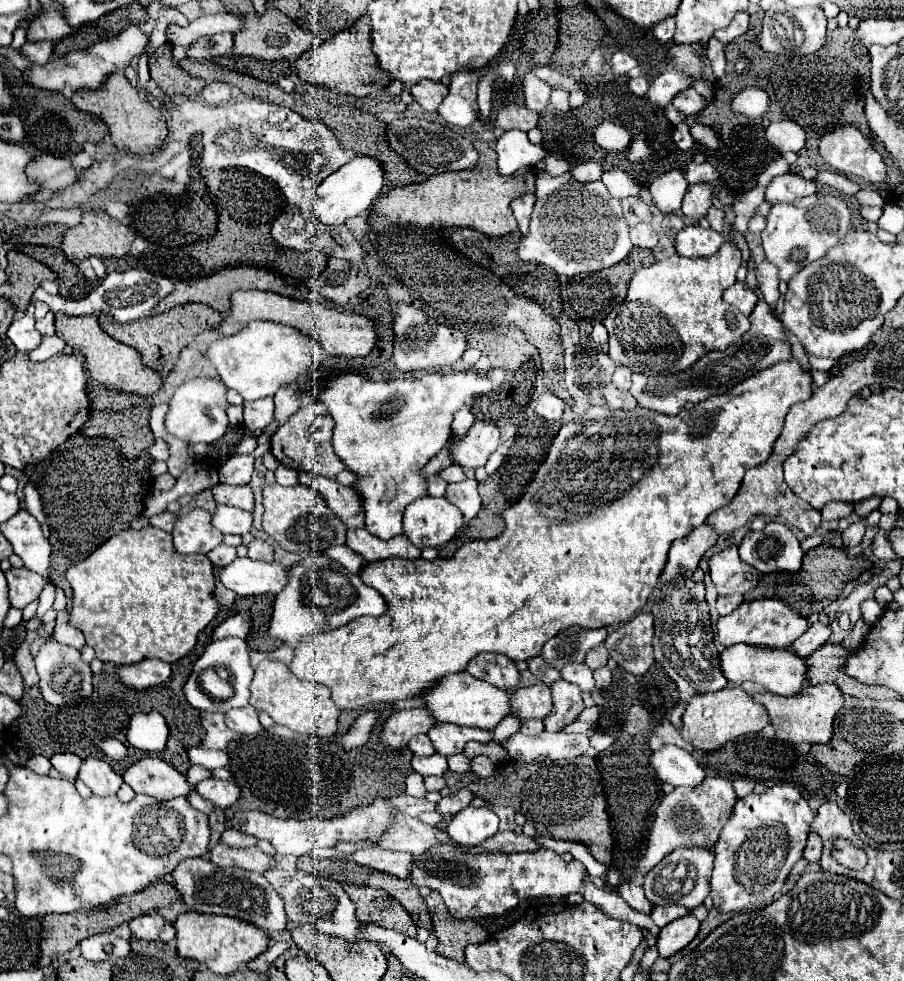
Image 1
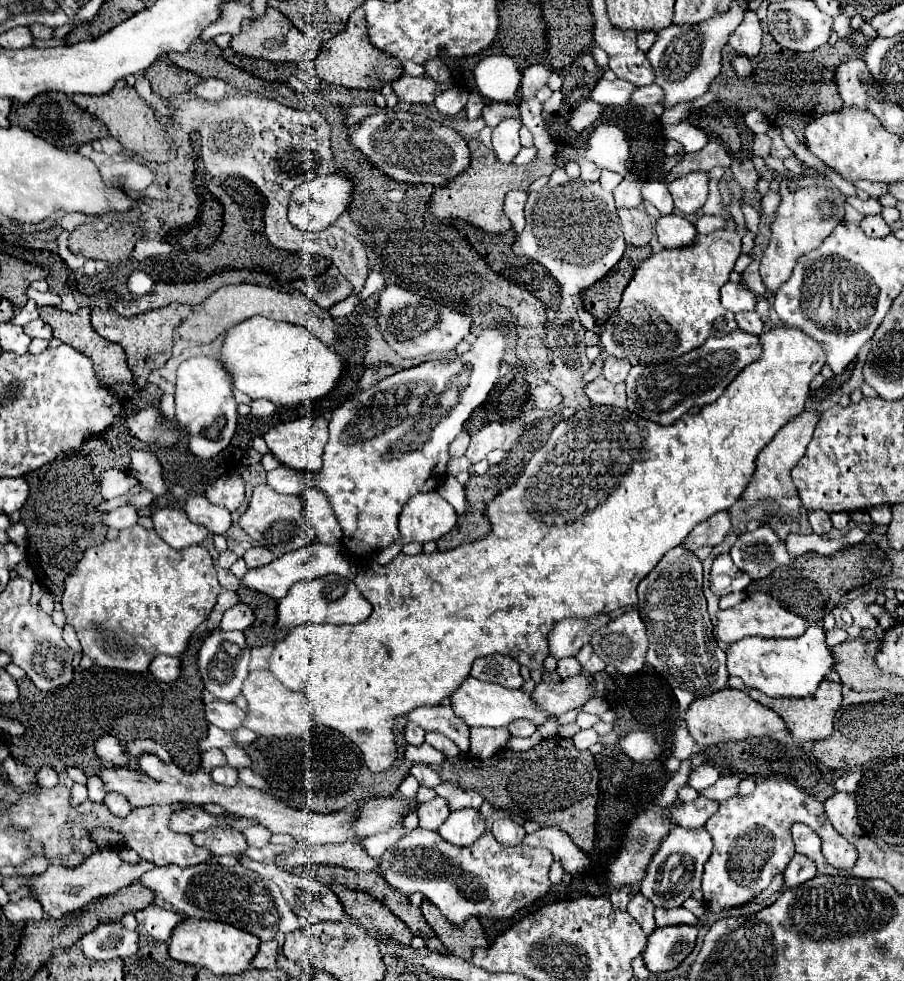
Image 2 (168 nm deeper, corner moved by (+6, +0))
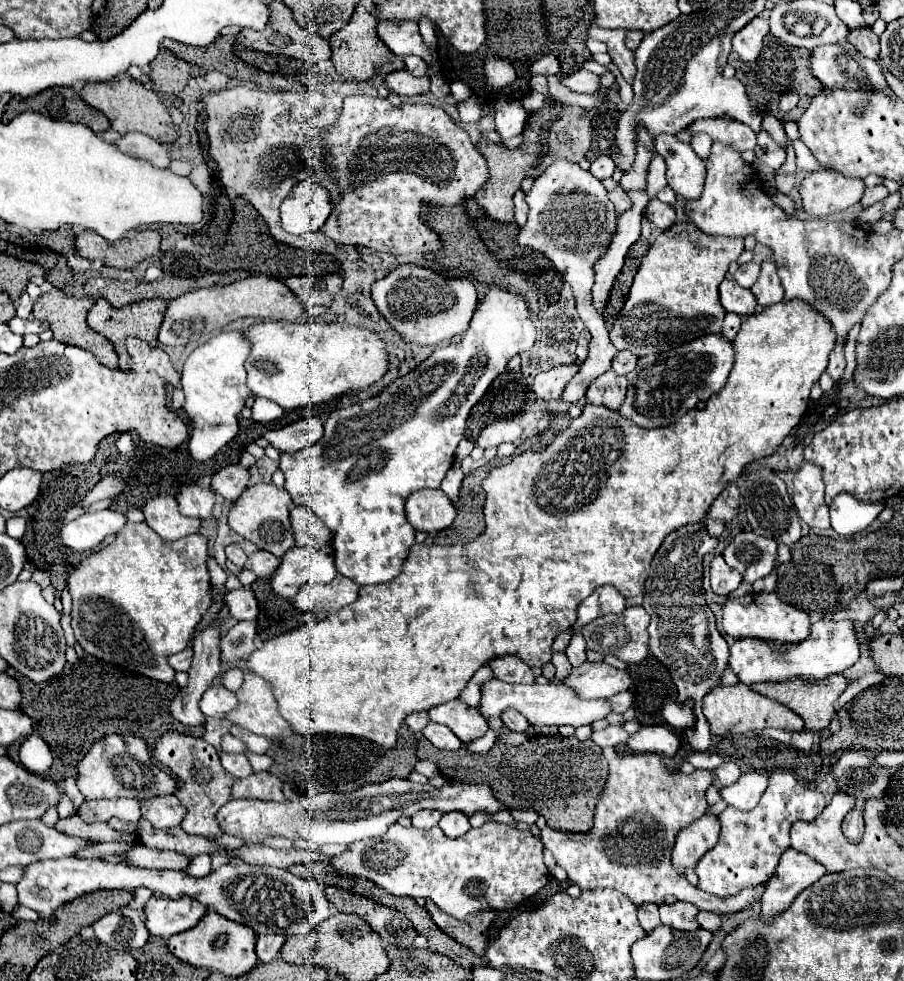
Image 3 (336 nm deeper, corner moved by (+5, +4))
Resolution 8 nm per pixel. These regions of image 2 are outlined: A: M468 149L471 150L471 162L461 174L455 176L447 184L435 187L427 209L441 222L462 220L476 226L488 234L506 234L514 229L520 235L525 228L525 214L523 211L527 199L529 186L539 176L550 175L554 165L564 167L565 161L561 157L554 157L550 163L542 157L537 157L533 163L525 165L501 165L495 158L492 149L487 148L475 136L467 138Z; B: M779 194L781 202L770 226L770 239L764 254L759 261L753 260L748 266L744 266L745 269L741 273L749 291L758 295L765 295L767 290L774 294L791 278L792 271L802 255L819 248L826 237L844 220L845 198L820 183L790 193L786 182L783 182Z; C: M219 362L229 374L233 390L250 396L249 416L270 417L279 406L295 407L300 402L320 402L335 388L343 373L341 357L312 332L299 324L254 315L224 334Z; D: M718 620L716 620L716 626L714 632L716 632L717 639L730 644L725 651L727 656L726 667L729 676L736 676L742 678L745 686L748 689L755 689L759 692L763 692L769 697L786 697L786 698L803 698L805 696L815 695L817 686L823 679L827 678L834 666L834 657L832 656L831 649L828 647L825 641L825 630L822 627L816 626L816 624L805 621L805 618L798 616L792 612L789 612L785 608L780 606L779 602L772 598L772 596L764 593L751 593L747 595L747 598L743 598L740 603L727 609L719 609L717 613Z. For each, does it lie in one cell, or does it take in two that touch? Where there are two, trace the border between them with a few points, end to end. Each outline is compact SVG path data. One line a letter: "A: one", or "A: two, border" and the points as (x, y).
A: two, border (527, 191), (511, 190), (504, 197), (503, 212), (513, 228)
B: two, border (759, 260), (759, 274), (767, 289)
C: two, border (252, 400), (255, 398), (265, 398), (278, 406)
D: two, border (810, 624), (800, 635), (795, 637), (768, 638), (755, 635), (743, 636), (730, 644)

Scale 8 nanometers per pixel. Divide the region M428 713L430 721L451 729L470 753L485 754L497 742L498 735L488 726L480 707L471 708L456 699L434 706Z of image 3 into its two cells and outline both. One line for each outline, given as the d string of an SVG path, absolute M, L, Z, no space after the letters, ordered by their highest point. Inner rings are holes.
M450 700L428 711L430 721L443 724L461 739L461 743L473 742L485 736L488 721L482 716L480 707L467 706L461 700Z
M489 728L485 733L485 736L478 738L475 741L473 740L473 742L463 743L463 745L470 751L470 753L485 754L485 752L488 752L488 750L493 747L493 744L497 742L497 739L498 735L493 729Z

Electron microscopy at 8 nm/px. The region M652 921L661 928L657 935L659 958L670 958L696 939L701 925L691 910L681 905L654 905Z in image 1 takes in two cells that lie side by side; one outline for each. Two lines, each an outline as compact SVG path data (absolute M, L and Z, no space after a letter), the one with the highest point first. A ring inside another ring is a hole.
M654 905L653 911L651 912L652 921L657 924L659 928L663 928L670 924L670 922L686 916L691 913L691 910L681 905Z
M693 913L670 922L663 926L657 935L657 948L659 958L670 958L683 950L692 940L696 939L701 922Z

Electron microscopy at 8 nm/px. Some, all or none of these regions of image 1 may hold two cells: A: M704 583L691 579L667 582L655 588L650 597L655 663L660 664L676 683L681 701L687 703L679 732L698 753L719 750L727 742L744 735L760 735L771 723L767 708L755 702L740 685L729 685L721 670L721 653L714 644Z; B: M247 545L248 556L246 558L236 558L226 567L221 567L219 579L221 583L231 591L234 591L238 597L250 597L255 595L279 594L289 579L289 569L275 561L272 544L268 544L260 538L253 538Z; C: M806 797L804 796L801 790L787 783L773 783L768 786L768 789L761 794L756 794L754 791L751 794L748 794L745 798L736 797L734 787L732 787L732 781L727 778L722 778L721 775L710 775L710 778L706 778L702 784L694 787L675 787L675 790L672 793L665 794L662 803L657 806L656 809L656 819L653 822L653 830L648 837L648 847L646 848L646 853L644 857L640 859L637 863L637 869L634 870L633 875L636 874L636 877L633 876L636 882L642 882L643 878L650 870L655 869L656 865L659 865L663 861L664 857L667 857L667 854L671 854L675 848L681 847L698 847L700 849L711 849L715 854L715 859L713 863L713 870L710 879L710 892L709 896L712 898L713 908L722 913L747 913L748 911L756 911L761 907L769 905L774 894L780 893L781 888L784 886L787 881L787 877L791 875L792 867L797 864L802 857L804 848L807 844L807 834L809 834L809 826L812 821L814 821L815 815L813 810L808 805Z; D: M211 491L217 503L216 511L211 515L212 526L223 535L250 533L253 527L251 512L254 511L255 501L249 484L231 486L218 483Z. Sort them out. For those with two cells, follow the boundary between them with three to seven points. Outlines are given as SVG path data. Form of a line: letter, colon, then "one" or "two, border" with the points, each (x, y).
A: two, border (728, 685), (715, 691), (698, 693), (687, 703)
B: two, border (247, 557), (267, 562), (274, 561)
C: two, border (739, 799), (733, 804), (712, 849)
D: two, border (217, 504), (234, 505), (250, 512)

